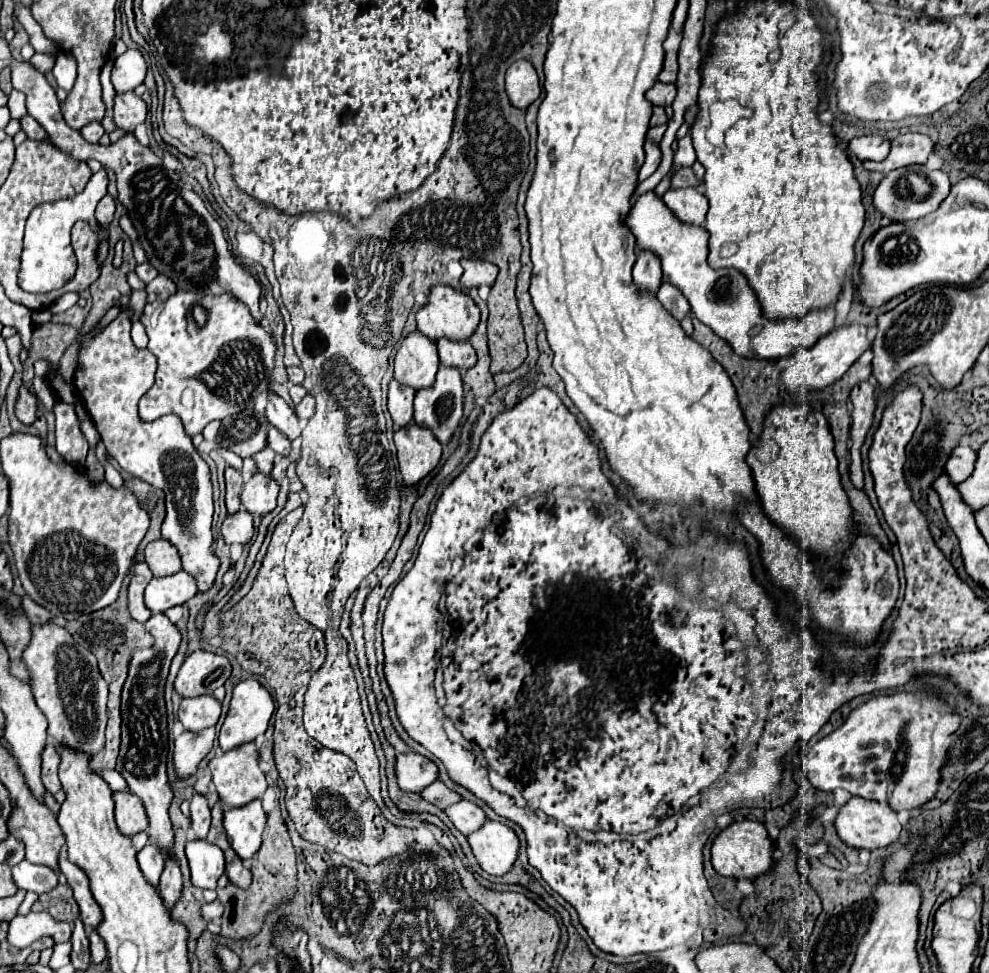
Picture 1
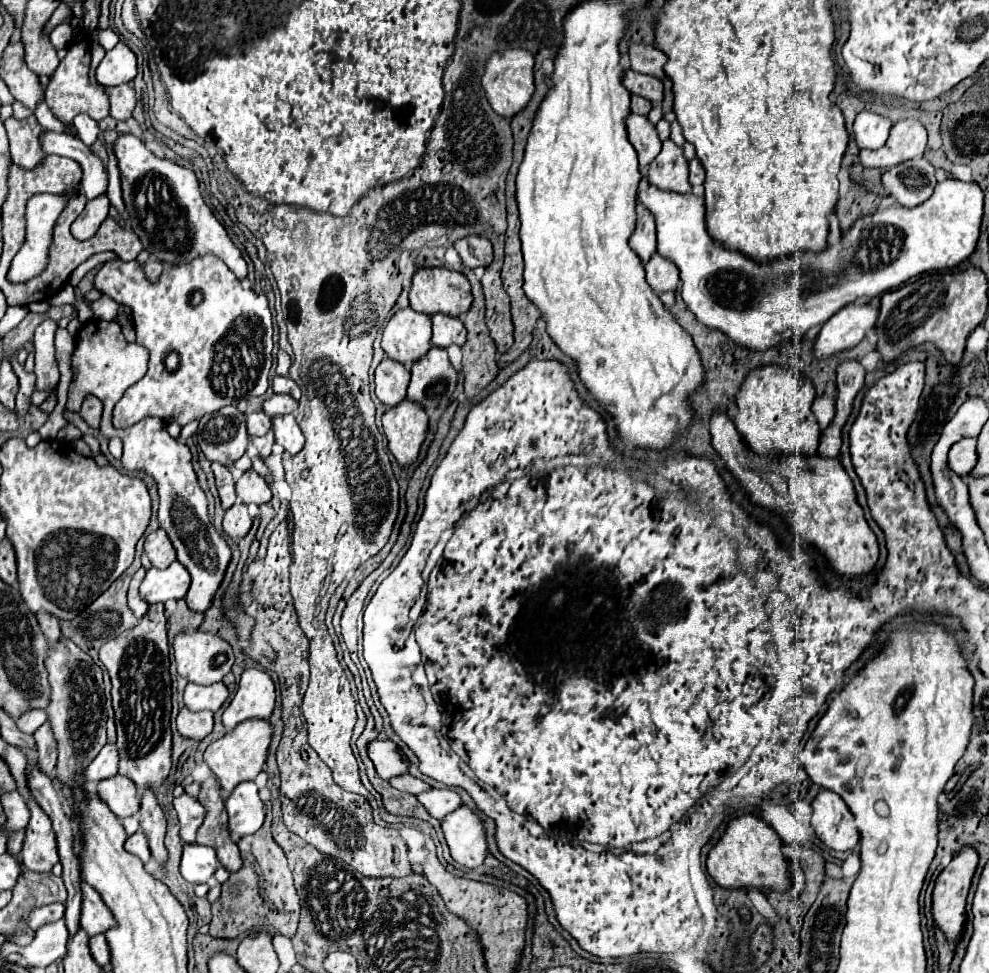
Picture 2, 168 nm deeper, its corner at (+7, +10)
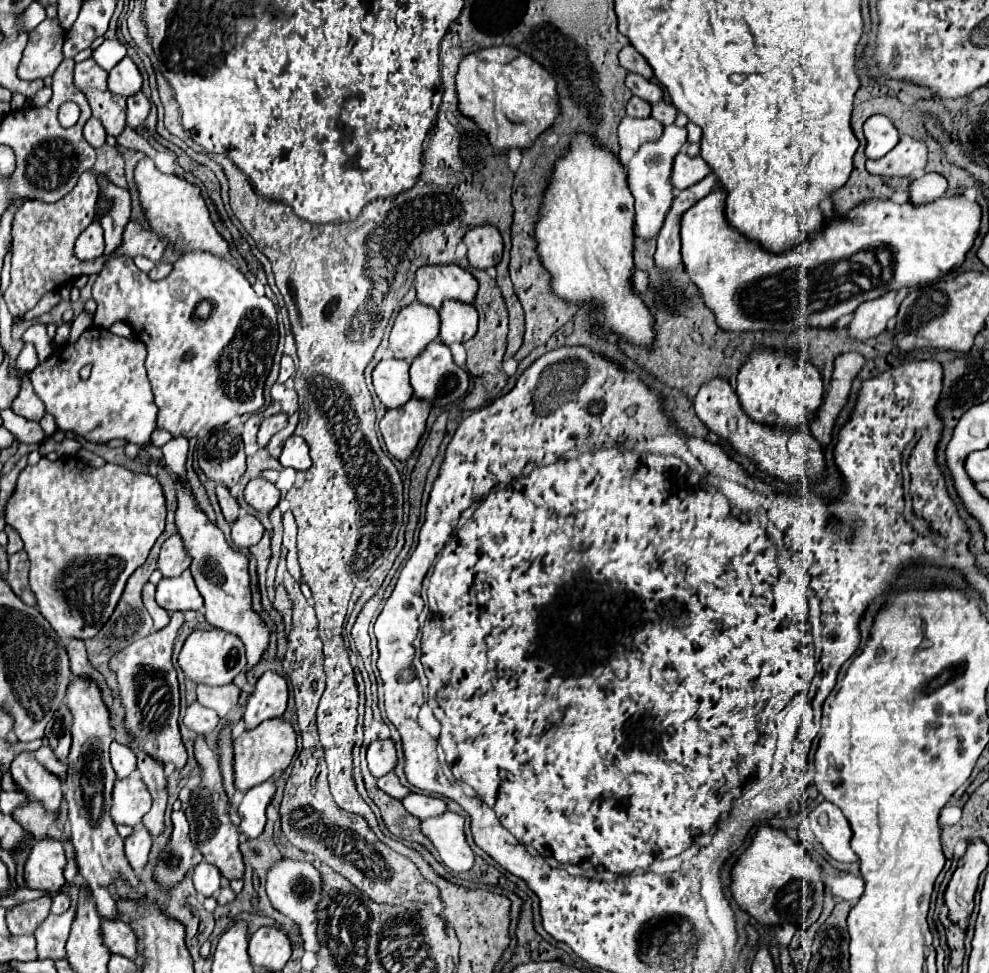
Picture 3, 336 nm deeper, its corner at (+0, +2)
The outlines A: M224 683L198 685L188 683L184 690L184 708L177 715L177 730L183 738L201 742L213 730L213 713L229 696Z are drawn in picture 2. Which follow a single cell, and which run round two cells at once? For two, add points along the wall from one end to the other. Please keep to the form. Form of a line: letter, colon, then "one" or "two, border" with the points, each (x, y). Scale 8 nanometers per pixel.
A: two, border (184, 707), (192, 711), (208, 710), (212, 713)

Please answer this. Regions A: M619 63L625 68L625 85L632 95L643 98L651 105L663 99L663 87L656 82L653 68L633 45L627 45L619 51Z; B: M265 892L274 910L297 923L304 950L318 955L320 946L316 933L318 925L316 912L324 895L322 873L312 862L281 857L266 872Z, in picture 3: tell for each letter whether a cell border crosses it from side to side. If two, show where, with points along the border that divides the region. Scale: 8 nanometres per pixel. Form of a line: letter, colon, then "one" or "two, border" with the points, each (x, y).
A: two, border (627, 72), (638, 73), (654, 80)
B: one

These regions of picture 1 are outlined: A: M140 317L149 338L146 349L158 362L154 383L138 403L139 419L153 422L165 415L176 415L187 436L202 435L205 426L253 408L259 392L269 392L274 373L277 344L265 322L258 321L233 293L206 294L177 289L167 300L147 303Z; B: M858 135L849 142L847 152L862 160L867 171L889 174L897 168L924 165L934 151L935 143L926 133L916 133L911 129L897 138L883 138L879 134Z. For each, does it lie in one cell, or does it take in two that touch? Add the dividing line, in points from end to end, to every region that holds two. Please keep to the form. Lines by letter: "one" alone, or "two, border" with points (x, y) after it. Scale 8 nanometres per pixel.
A: one
B: two, border (892, 138), (890, 149), (882, 160), (865, 159), (862, 161)

